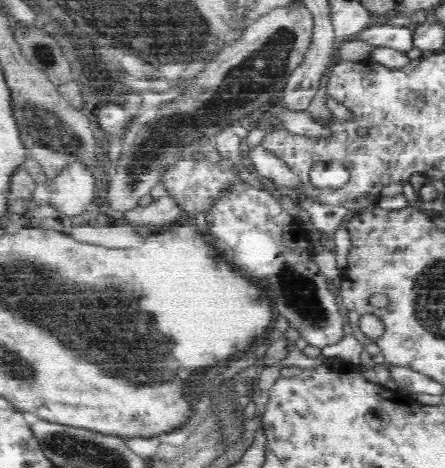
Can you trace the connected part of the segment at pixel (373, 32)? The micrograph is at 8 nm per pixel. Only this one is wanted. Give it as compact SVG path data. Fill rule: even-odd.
M376 24L372 27L362 29L354 35L357 41L366 41L375 48L388 47L395 51L409 52L413 47L414 28L413 26L398 26L388 24Z

